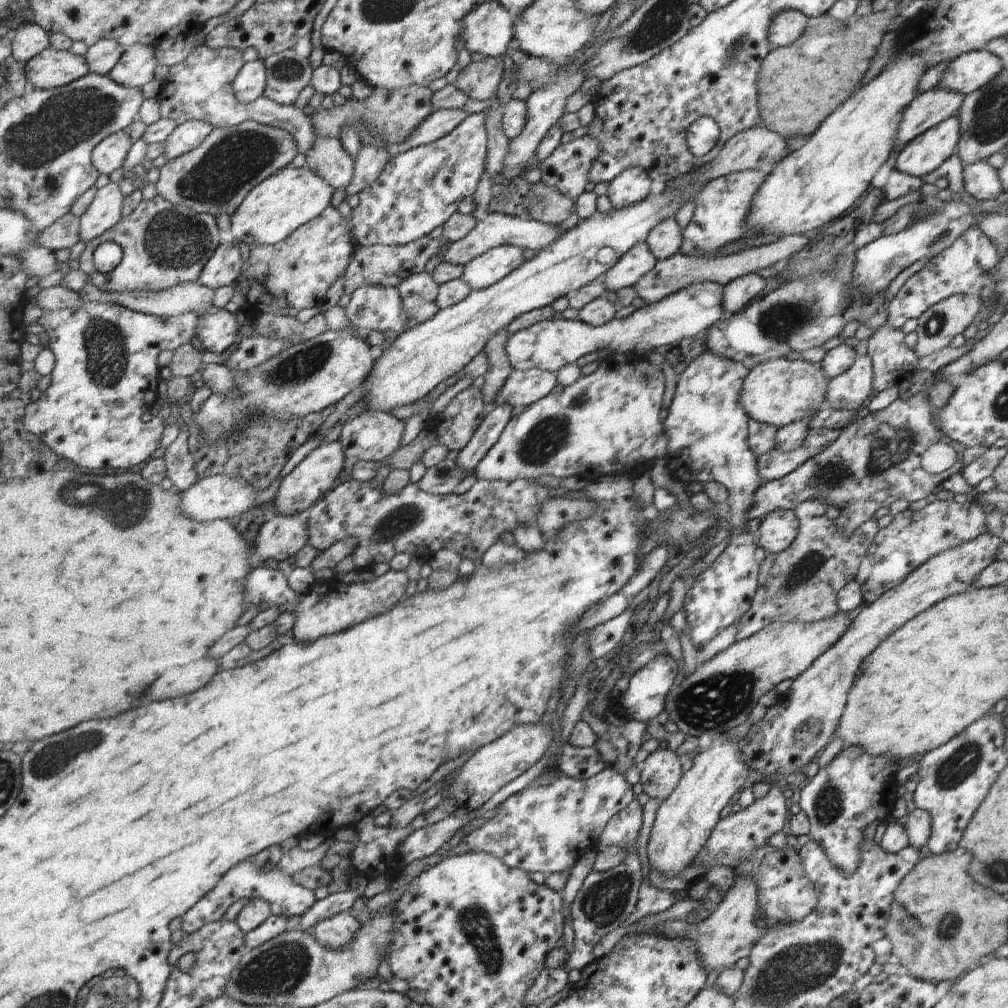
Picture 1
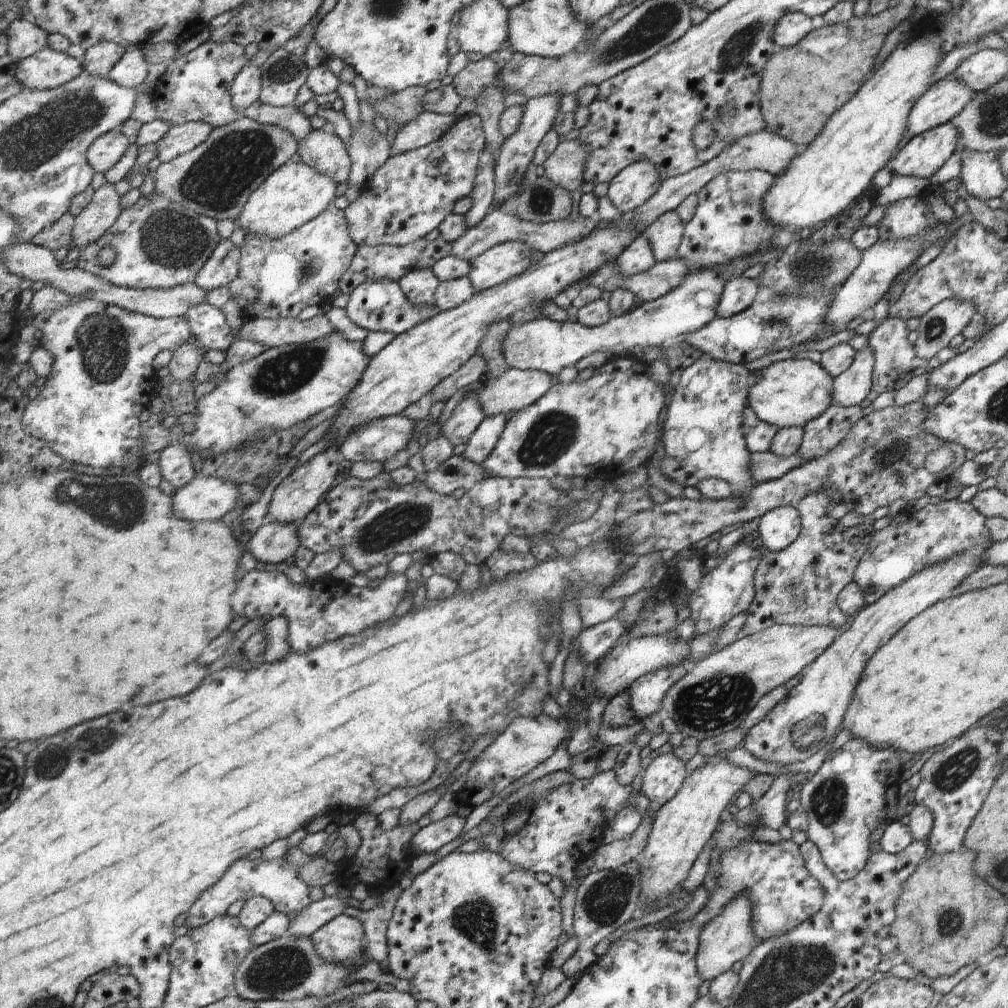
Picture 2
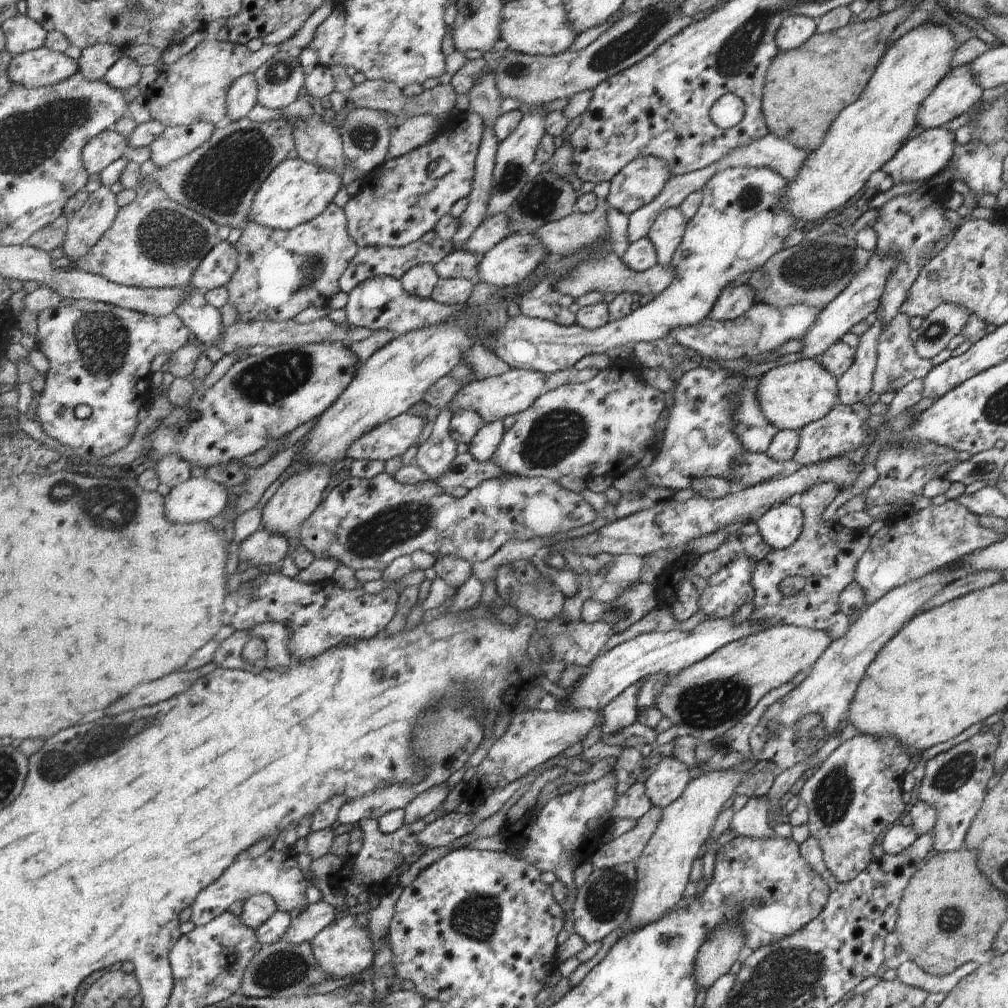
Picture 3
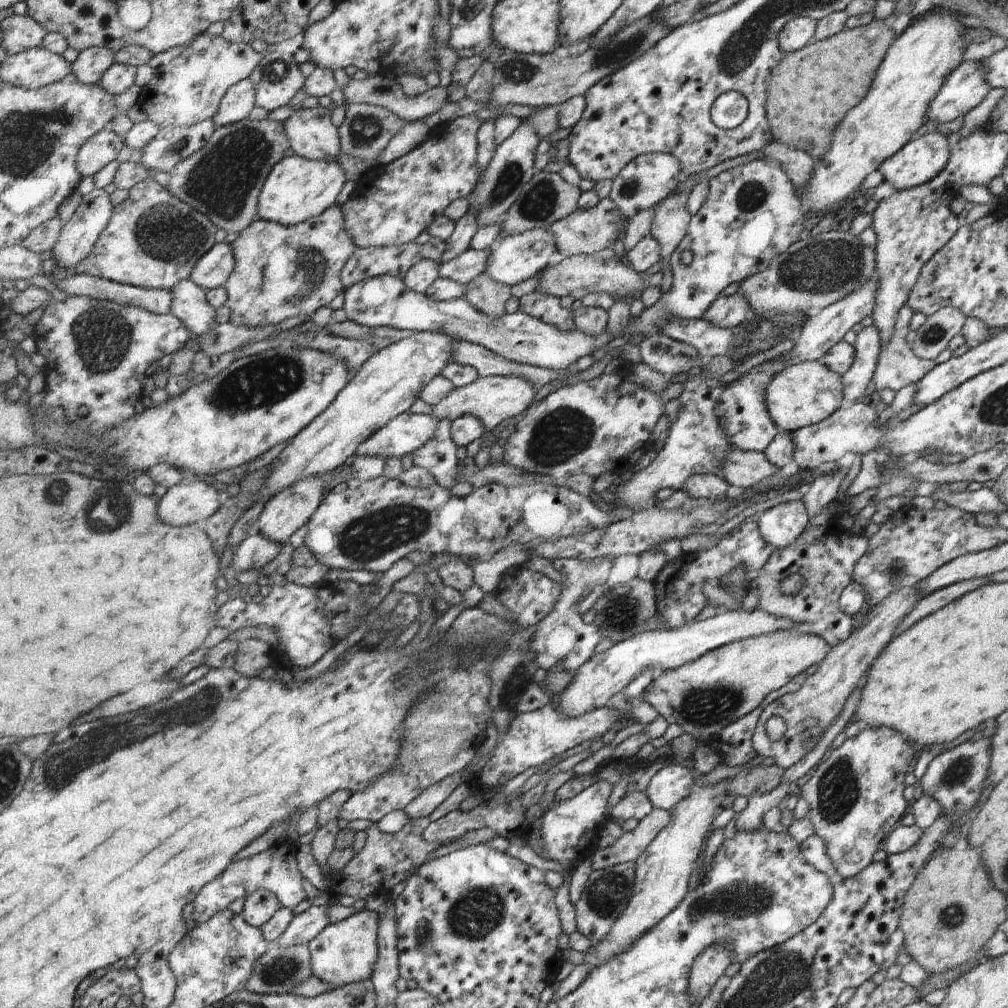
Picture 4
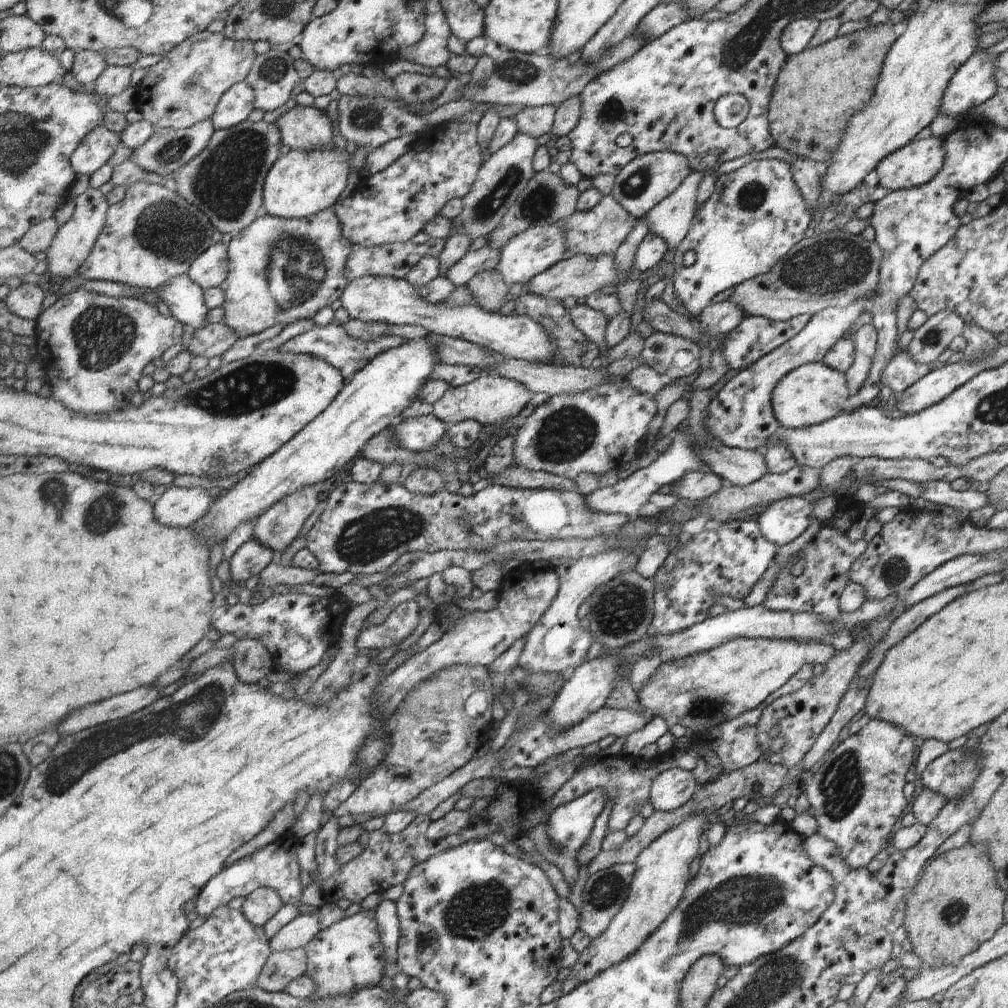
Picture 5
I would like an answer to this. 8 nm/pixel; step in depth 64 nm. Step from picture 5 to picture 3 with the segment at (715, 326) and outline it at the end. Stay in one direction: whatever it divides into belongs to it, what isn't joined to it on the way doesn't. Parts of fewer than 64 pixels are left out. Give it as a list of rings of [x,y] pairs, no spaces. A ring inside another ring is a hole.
[[[746,284],[733,288],[726,286],[714,302],[709,318],[717,322],[732,321],[745,314],[753,304],[752,290]]]

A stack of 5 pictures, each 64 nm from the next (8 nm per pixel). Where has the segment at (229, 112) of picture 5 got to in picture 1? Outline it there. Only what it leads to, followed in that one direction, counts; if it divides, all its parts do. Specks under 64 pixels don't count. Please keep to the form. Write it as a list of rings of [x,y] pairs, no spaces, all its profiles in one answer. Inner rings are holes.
[[[261,59],[246,62],[234,83],[235,96],[241,103],[264,96],[267,88],[266,63]]]

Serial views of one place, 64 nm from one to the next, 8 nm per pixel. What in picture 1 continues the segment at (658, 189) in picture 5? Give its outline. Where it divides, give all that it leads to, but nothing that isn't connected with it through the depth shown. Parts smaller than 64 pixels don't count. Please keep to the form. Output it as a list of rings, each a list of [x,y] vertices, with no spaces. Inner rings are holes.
[[[633,167],[624,170],[608,188],[608,198],[615,210],[643,202],[653,193],[653,182],[647,170]]]

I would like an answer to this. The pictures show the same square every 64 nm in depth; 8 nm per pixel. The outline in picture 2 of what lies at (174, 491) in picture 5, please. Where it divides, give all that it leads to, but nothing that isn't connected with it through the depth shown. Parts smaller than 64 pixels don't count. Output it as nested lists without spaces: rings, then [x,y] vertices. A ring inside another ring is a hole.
[[[197,476],[172,496],[174,513],[186,521],[216,521],[231,512],[241,494],[237,484],[215,477]]]

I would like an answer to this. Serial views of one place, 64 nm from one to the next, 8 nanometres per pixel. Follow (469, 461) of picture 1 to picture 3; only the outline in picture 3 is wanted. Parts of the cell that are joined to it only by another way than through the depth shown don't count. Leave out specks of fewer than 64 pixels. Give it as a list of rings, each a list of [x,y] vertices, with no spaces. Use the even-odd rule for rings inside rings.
[[[496,420],[491,424],[487,422],[479,434],[476,434],[471,440],[471,446],[467,448],[467,452],[473,456],[473,459],[488,463],[495,458],[505,433],[501,420]]]

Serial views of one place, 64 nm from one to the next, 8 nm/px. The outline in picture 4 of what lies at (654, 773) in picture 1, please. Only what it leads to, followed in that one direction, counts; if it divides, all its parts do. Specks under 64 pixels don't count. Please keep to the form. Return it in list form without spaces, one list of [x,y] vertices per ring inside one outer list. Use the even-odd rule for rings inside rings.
[[[671,764],[652,778],[646,794],[655,809],[672,811],[692,794],[696,782],[692,769],[681,764]]]

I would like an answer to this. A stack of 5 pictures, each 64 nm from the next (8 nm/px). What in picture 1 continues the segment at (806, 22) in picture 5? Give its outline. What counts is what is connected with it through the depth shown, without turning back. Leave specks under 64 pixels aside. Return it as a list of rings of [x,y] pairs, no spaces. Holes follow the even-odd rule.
[[[779,11],[771,19],[767,42],[771,48],[784,47],[795,42],[806,27],[807,17],[799,11]]]

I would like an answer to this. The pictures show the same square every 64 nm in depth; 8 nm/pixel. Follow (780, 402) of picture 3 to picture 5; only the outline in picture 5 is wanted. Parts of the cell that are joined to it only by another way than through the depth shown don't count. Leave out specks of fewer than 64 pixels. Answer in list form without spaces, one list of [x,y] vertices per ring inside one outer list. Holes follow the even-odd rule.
[[[807,363],[783,375],[772,388],[770,403],[777,422],[782,427],[803,428],[813,426],[842,412],[848,393],[844,374],[823,363]]]

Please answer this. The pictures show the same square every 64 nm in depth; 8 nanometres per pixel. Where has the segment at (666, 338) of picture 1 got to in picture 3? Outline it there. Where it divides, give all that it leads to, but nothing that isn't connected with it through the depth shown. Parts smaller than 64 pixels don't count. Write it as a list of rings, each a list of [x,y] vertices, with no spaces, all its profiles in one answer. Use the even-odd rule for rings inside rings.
[[[731,167],[716,172],[702,186],[702,200],[699,208],[688,222],[682,243],[673,255],[672,264],[676,269],[674,281],[667,290],[653,298],[647,305],[639,307],[625,319],[610,321],[604,327],[595,330],[589,330],[577,324],[560,325],[547,319],[521,314],[510,317],[509,322],[502,326],[502,329],[490,334],[484,321],[479,319],[478,323],[474,324],[478,333],[477,343],[490,345],[493,352],[515,369],[541,371],[548,376],[575,366],[579,360],[583,360],[589,354],[602,354],[611,348],[631,344],[631,342],[637,344],[641,341],[649,342],[669,337],[669,334],[679,327],[697,325],[709,316],[719,293],[729,282],[735,282],[740,274],[747,274],[748,270],[752,271],[763,266],[770,256],[783,248],[783,238],[799,227],[796,226],[796,220],[792,219],[791,214],[780,207],[780,199],[785,190],[784,178],[774,170],[765,167]]]

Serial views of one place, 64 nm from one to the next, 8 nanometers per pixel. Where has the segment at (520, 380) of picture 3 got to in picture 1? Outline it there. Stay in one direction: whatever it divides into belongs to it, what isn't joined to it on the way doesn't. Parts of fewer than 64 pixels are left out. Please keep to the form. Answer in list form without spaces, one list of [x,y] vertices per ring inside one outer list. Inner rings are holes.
[[[534,368],[514,369],[513,374],[498,392],[496,402],[510,404],[512,407],[533,405],[545,398],[558,385],[556,373]]]

